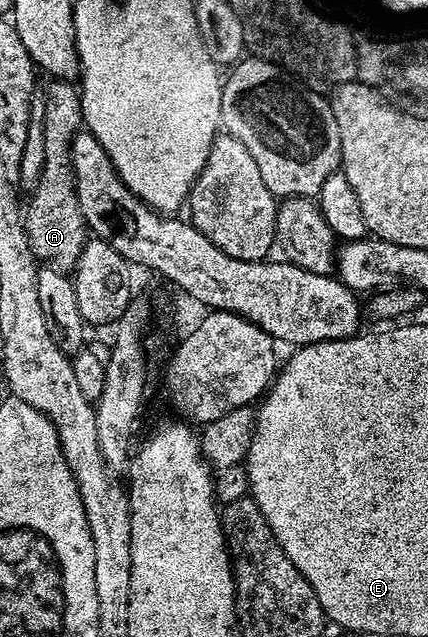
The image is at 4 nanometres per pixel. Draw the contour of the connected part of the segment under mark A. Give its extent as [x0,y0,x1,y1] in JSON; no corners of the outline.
[23,80,87,272]

